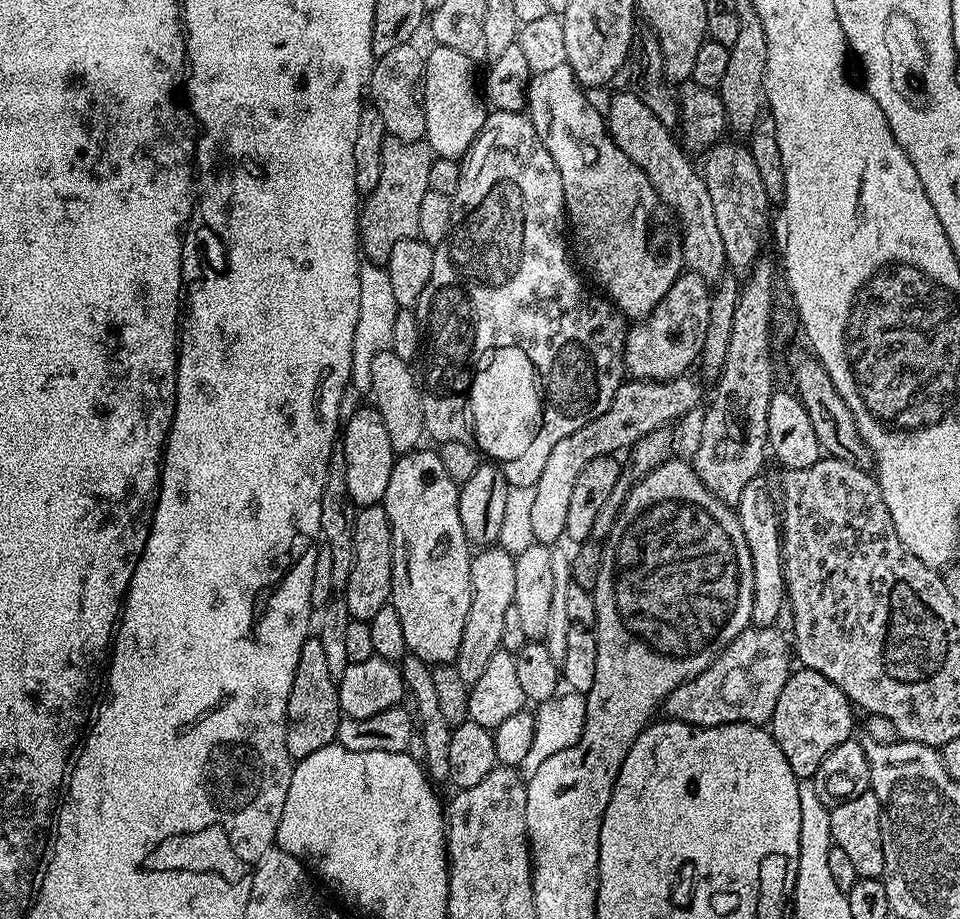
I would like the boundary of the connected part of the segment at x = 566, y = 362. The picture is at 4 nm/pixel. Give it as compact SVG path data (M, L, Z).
M492 110L492 111L489 111L489 114L488 114L488 117L487 117L487 118L486 118L486 122L485 122L485 123L484 123L484 125L483 125L483 126L482 126L482 130L481 130L481 131L480 131L480 133L479 133L479 134L478 134L478 138L477 138L477 139L476 139L476 140L475 140L475 142L474 142L474 143L473 143L473 144L472 144L472 149L470 149L470 151L469 151L469 152L468 152L468 154L467 154L467 156L465 156L465 157L463 157L463 160L462 160L462 163L461 163L461 165L460 165L460 177L459 177L459 178L458 178L458 190L457 190L457 191L456 191L456 193L455 193L455 194L453 194L453 196L451 196L451 198L452 198L452 229L451 229L451 230L450 230L450 234L449 234L449 235L448 235L448 236L447 236L447 238L446 238L446 239L444 239L444 241L442 241L442 243L441 243L441 244L437 244L437 245L435 245L435 248L434 248L434 270L433 270L433 271L432 271L432 273L431 273L431 274L430 274L430 282L426 282L426 290L422 290L422 298L418 298L418 302L417 302L417 303L416 303L416 306L415 306L415 311L416 311L416 312L417 312L417 313L418 313L418 315L419 315L419 317L420 317L420 335L421 335L421 337L422 337L422 348L423 348L423 352L422 352L422 356L423 356L423 360L424 360L424 359L425 359L425 360L424 360L424 364L425 364L425 368L424 368L424 376L423 376L423 372L422 372L422 391L421 391L421 394L420 394L420 401L421 401L421 402L422 402L422 410L423 410L423 411L424 411L424 430L425 430L425 433L427 433L427 435L428 435L428 436L429 436L429 437L431 437L431 436L433 436L433 438L434 438L434 439L436 439L436 442L454 442L454 441L455 441L455 440L457 440L457 441L458 441L458 442L466 442L466 443L467 443L467 444L469 444L469 445L470 445L470 446L474 446L474 447L475 447L475 448L476 448L476 450L477 450L477 452L479 452L479 453L480 453L480 455L481 455L481 457L483 457L483 459L484 459L484 460L485 460L485 461L488 461L488 462L491 462L491 463L493 463L493 464L495 464L495 465L496 465L496 467L497 467L497 468L499 468L499 469L500 469L500 471L501 471L501 472L503 472L503 473L504 473L504 476L505 476L505 478L507 478L507 480L508 480L508 483L509 483L509 485L511 485L511 486L532 486L532 485L533 485L533 484L536 484L536 483L537 483L537 482L538 482L538 474L542 474L542 466L546 466L546 457L547 457L547 456L549 456L549 455L550 455L550 450L554 450L554 445L555 445L555 444L556 444L556 443L558 443L558 441L560 441L560 440L561 440L561 438L566 438L566 434L574 434L574 430L582 430L582 426L586 426L586 422L590 422L590 421L591 421L591 420L593 420L593 419L594 419L594 418L598 418L598 414L602 414L602 413L603 413L603 412L604 412L604 411L606 411L606 410L607 410L607 409L608 409L608 407L609 407L609 406L610 406L610 402L611 402L611 401L612 401L612 399L613 399L613 398L614 398L614 394L615 394L615 393L616 393L616 391L618 391L618 389L619 389L619 388L620 388L620 386L621 386L621 383L622 383L622 381L623 381L623 380L624 380L624 379L625 379L625 376L626 376L626 373L625 373L625 371L624 371L624 337L625 337L625 335L626 335L626 317L625 317L625 315L624 315L624 313L623 313L623 312L621 312L621 311L620 311L620 309L619 309L619 308L617 308L617 307L616 307L616 305L615 305L615 304L613 304L613 303L612 303L612 301L611 301L611 300L609 300L609 299L607 299L607 298L605 298L605 297L604 297L604 296L603 296L603 295L600 295L600 296L601 296L601 297L600 297L600 296L595 296L595 294L594 294L594 293L592 293L592 292L591 292L591 290L590 290L590 289L588 289L588 288L587 288L587 286L586 286L586 285L584 285L584 284L583 284L583 282L582 282L582 281L580 281L580 276L579 276L579 274L578 274L578 273L576 273L576 272L575 272L575 270L574 270L574 269L572 269L572 264L571 264L571 262L570 262L570 261L568 261L568 244L567 244L567 242L566 242L566 241L564 241L564 232L565 232L565 236L566 236L566 229L567 229L567 228L568 228L568 227L569 227L569 223L568 223L568 212L567 212L567 210L565 210L565 209L564 209L564 191L563 191L563 190L562 190L562 174L558 174L558 166L554 166L554 158L550 158L550 150L546 150L546 146L545 146L545 145L544 145L544 143L543 143L543 142L542 142L542 138L538 138L538 130L534 130L534 122L533 122L533 121L532 121L532 120L531 120L531 118L530 118L530 117L528 117L528 115L527 115L527 114L525 114L525 113L524 113L524 112L497 112L497 111L495 111L495 110Z

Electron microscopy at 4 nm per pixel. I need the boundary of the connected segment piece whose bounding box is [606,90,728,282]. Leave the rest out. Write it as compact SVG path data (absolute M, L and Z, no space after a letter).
M631 90L620 92L608 104L606 108L606 127L612 141L650 178L654 190L663 198L664 203L680 219L684 229L678 233L678 239L684 255L684 268L694 274L702 274L702 278L709 282L715 282L725 275L728 259L726 258L726 246L722 246L722 234L718 234L718 222L714 219L714 206L710 202L710 190L706 190L706 182L703 175L691 164L689 153L678 143L677 137L662 122L658 122L657 116L645 106L642 98L638 98Z

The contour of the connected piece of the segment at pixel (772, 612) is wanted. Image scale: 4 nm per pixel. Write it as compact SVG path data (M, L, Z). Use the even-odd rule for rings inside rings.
M763 479L751 480L746 490L734 505L738 522L742 522L742 532L746 534L746 544L750 546L750 558L754 558L754 610L752 611L752 624L757 628L770 628L777 623L780 611L786 608L786 585L784 583L784 558L782 555L782 537L780 534L780 513L774 492L763 484Z

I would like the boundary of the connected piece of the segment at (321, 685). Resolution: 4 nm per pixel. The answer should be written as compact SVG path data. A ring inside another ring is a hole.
M309 635L308 640L302 642L302 654L298 654L298 670L294 670L294 686L290 686L288 699L286 750L292 755L293 761L305 760L307 756L314 754L314 750L322 750L322 746L335 741L336 731L342 719L337 687L337 681L330 674L330 666L326 662L326 649L322 647L319 635Z

